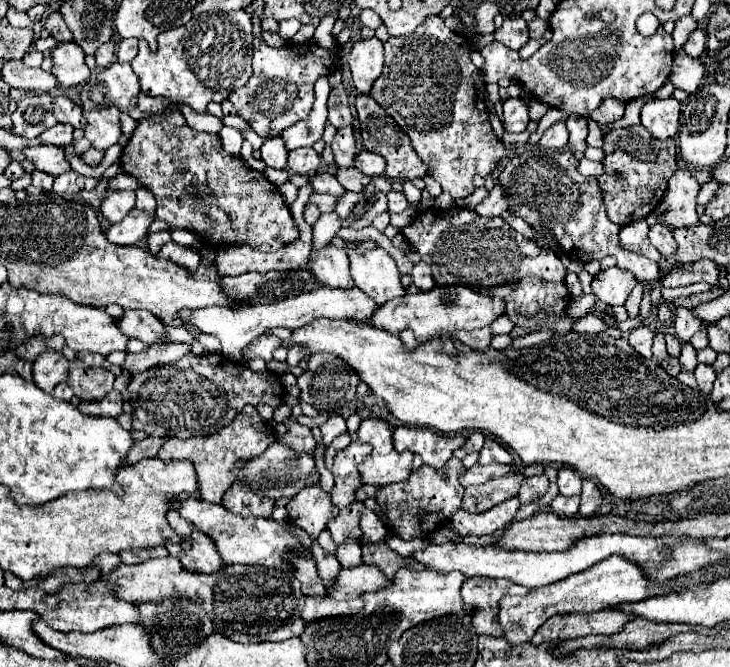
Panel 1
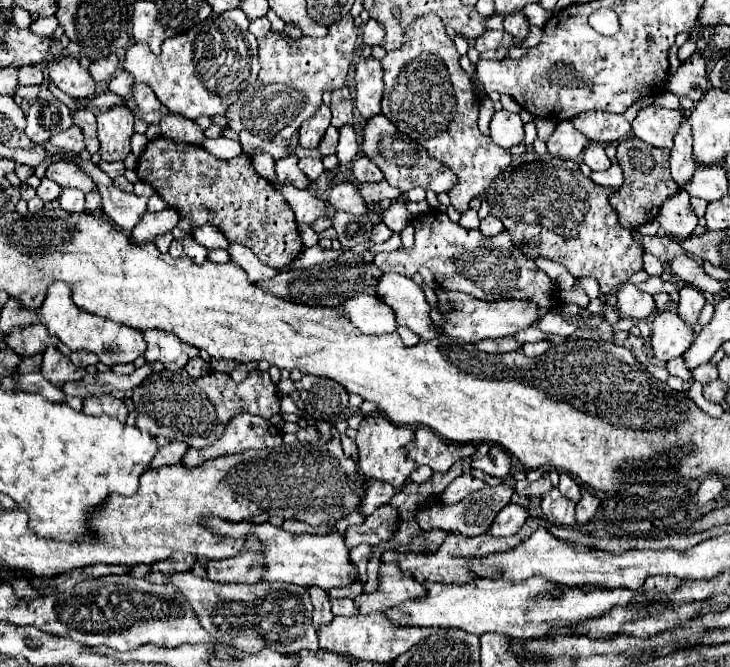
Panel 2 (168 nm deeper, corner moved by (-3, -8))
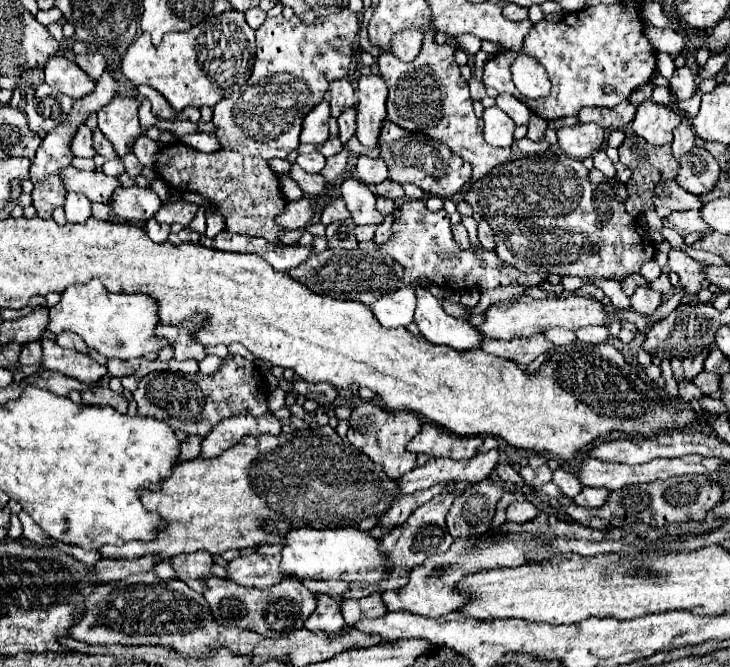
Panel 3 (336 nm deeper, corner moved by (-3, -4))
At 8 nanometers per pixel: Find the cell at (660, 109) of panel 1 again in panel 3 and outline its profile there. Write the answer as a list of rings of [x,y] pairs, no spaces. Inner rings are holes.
[[[652,98],[644,100],[632,122],[632,130],[654,146],[672,144],[672,130],[680,124],[680,114],[670,106],[656,104]]]

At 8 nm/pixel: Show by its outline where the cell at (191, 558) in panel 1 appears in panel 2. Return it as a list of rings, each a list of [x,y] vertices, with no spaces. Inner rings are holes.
[[[240,552],[226,560],[210,560],[206,570],[208,578],[214,582],[256,584],[264,574],[264,556],[254,552]]]

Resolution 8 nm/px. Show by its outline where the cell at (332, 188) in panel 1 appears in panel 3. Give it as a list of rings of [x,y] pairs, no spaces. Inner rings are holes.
[[[346,180],[340,186],[340,196],[346,202],[346,208],[350,210],[356,224],[380,224],[382,214],[374,206],[376,196],[366,184],[358,180]]]

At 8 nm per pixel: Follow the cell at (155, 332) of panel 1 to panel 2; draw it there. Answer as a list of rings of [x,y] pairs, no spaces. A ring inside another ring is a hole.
[[[144,330],[144,340],[148,344],[148,348],[146,348],[146,360],[148,362],[160,360],[166,366],[166,370],[180,370],[180,368],[184,368],[184,364],[190,358],[196,358],[200,354],[198,348],[192,348],[190,344],[184,344],[178,336],[172,336],[172,334],[164,332],[164,330]]]

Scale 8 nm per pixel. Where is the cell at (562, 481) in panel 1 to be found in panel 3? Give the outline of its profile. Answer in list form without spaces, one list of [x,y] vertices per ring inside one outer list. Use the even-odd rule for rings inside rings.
[[[556,468],[556,470],[554,470],[552,482],[556,482],[556,484],[560,486],[560,490],[562,490],[568,498],[578,496],[580,490],[582,490],[582,484],[578,482],[578,478],[576,478],[572,472],[564,470],[564,468]]]

